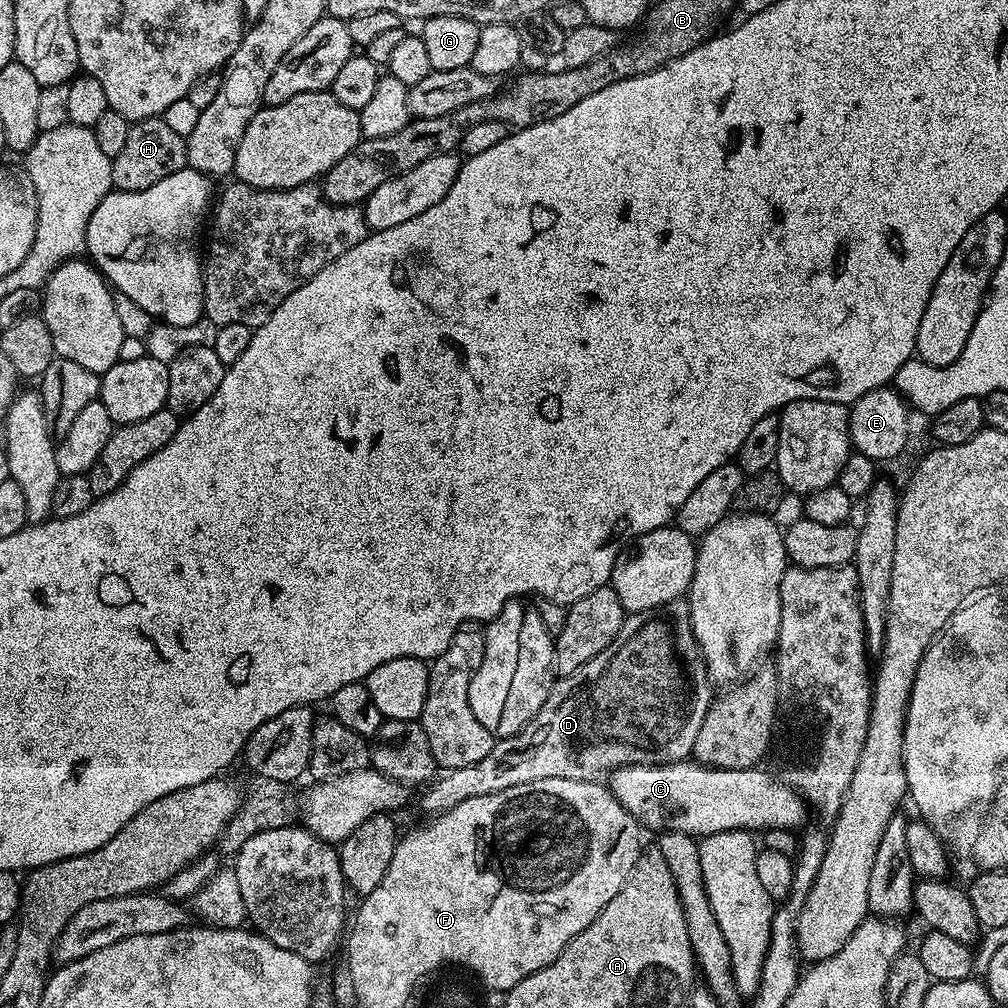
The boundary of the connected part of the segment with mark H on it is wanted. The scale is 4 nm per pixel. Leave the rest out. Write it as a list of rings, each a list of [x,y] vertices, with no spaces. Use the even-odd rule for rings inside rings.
[[[162,118],[137,120],[132,124],[124,148],[112,157],[112,187],[117,192],[150,190],[154,182],[170,178],[170,174],[182,170],[187,162],[188,141],[182,134],[170,130],[170,126]]]

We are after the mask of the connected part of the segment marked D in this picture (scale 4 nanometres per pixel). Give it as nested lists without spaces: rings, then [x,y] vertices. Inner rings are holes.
[[[683,599],[664,605],[659,614],[638,612],[629,615],[614,642],[610,642],[602,654],[590,658],[586,666],[568,676],[560,676],[553,683],[546,702],[542,702],[542,710],[538,710],[538,714],[517,736],[497,739],[490,754],[486,754],[482,762],[474,762],[474,766],[445,771],[444,777],[441,775],[435,783],[423,789],[421,806],[443,810],[458,806],[458,802],[468,798],[498,794],[498,790],[510,790],[510,786],[538,782],[542,778],[595,781],[600,775],[611,773],[613,768],[627,764],[672,764],[675,760],[689,759],[694,738],[698,738],[698,729],[702,727],[702,718],[706,718],[708,705],[714,699],[709,681],[701,678],[697,684],[688,684],[684,668],[680,665],[680,655],[690,644],[691,630],[692,620]]]

